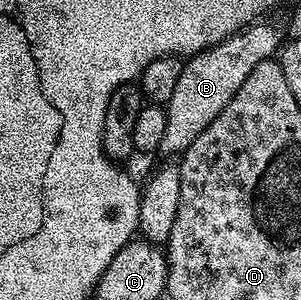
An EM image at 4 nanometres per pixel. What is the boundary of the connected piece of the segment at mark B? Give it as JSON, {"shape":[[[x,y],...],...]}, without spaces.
{"shape":[[[257,21],[235,31],[218,45],[199,51],[184,63],[182,77],[178,77],[178,85],[166,105],[168,120],[166,133],[162,136],[159,154],[179,156],[230,105],[230,97],[242,89],[242,81],[254,73],[254,68],[262,61],[273,58],[282,46],[280,31],[269,21]]]}

